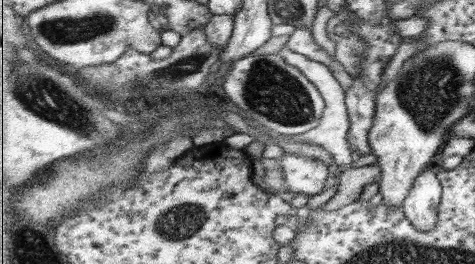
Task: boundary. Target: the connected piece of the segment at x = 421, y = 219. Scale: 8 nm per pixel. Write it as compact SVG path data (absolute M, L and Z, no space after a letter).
M430 167L418 175L407 201L403 203L406 218L418 231L432 231L438 226L439 205L443 198L443 185L439 181L436 167Z

